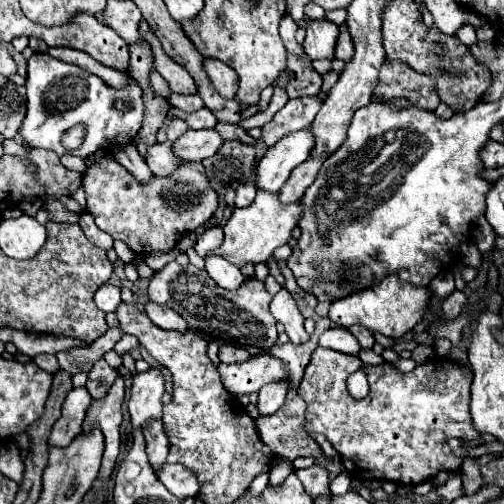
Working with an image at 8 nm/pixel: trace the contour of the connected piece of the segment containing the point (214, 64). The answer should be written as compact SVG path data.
M204 59L204 69L214 85L214 89L222 97L234 97L238 91L238 75L232 67L216 59Z

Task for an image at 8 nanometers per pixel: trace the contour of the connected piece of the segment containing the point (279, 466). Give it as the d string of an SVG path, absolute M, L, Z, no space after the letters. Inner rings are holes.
M278 459L278 461L272 463L272 467L270 467L270 483L272 483L272 485L280 485L292 471L294 471L294 467L292 467L290 461Z

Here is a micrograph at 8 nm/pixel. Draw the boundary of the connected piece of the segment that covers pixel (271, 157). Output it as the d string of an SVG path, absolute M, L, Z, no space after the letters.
M310 125L284 135L272 145L256 165L256 187L266 191L280 191L290 177L292 169L306 161L314 147L314 135Z

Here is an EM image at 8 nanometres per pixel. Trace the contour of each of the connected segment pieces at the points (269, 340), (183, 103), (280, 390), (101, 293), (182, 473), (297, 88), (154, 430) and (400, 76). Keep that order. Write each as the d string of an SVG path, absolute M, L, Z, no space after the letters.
M172 261L164 269L156 271L156 275L150 281L148 295L150 295L150 301L158 305L168 305L172 311L184 317L184 321L192 331L222 339L232 345L240 345L240 347L252 345L266 351L274 345L278 337L276 319L268 309L272 295L266 291L264 281L254 277L246 279L236 291L228 291L216 285L214 279L204 269L192 263L180 265Z
M172 93L170 101L172 101L172 105L176 109L180 109L184 113L194 113L194 111L198 111L198 109L204 107L200 95L176 95L176 93Z
M268 383L268 385L264 385L260 389L258 403L256 403L260 415L276 413L282 407L282 403L284 403L286 393L288 393L288 389L286 389L284 383Z
M104 283L98 291L96 291L96 297L94 297L98 309L102 311L116 311L116 307L122 303L122 295L120 295L120 287L116 285L110 285L110 283Z
M166 463L160 471L158 471L158 479L166 485L166 489L176 495L178 499L186 499L186 497L196 497L200 491L200 483L196 479L196 475L192 475L192 471L188 471L188 467L180 467L180 465L170 465Z
M288 55L288 71L292 75L292 79L286 87L286 93L290 99L320 93L322 77L312 69L312 63L306 55L304 55L304 59L296 59L294 55Z
M156 419L150 425L146 425L144 439L146 439L146 453L148 453L150 467L154 471L158 471L158 467L164 465L166 457L168 457L168 437L162 429L162 421Z
M386 61L380 67L380 79L374 89L374 97L382 101L408 99L426 111L434 111L440 105L434 81L426 75L414 73L406 63L400 61Z

